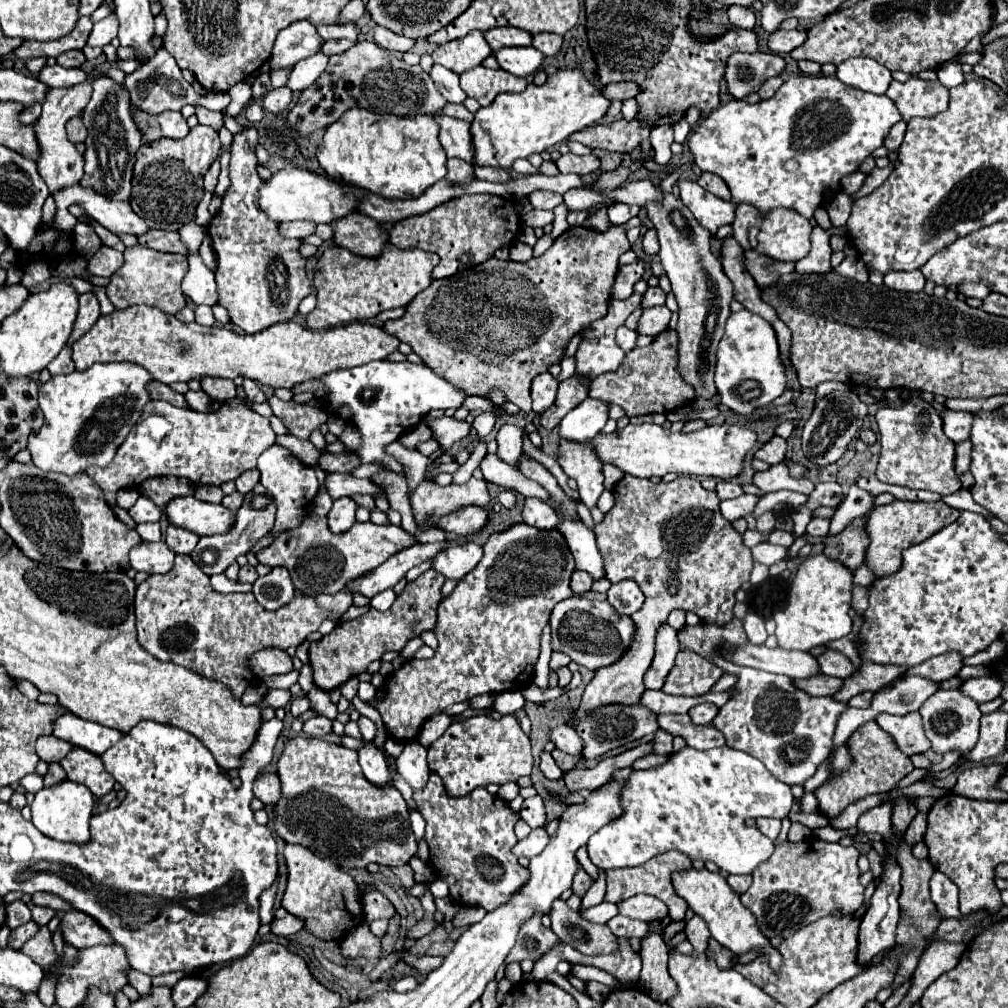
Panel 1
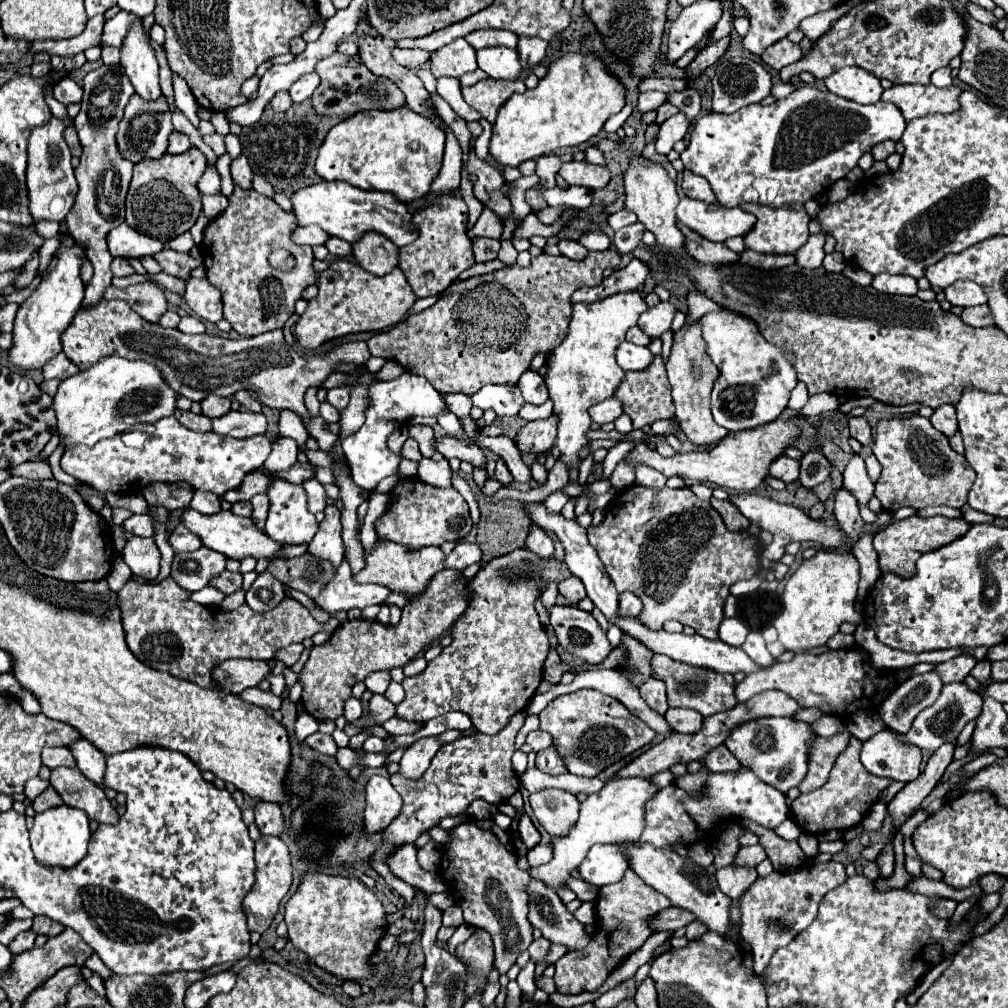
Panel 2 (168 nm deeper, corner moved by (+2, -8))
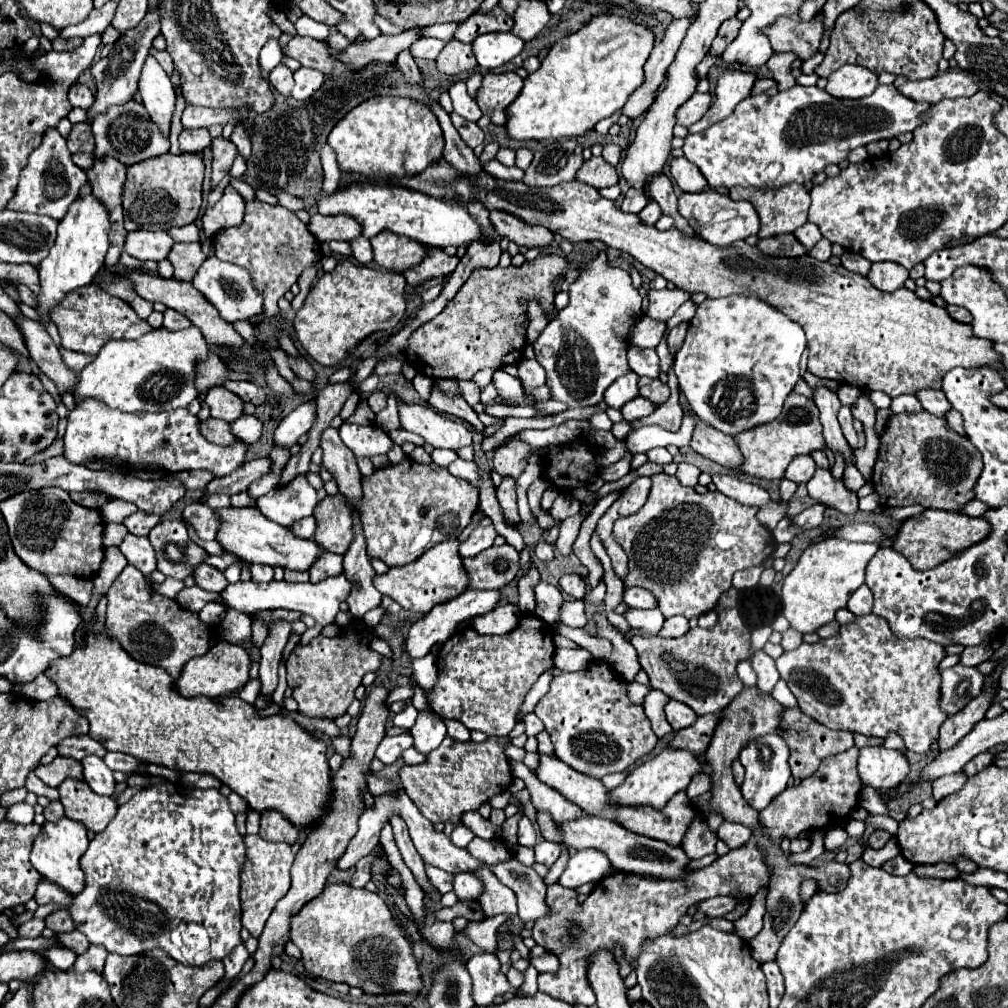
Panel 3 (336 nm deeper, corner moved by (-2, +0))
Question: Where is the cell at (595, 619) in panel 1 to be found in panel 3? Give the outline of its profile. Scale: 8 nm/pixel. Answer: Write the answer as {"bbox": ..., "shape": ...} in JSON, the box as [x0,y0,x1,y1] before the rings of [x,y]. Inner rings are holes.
{"bbox":[534,583,564,625],"shape":[[[538,583],[534,593],[536,593],[536,611],[534,611],[534,615],[538,619],[542,619],[544,623],[554,625],[560,619],[562,603],[564,603],[564,597],[562,597],[560,589],[554,587],[554,585],[548,585],[548,583]]]}

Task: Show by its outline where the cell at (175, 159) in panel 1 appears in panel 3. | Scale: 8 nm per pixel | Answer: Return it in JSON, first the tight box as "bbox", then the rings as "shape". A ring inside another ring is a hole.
{"bbox":[122,153,204,231],"shape":[[[166,153],[130,165],[122,195],[126,231],[138,229],[168,231],[174,225],[194,223],[202,205],[202,179],[204,179],[204,161],[202,155],[198,153],[180,153],[180,155]]]}

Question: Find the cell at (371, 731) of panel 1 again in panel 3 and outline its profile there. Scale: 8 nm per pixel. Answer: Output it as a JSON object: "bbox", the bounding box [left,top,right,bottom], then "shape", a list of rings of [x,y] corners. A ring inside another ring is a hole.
{"bbox":[376,731,412,765],"shape":[[[406,731],[406,733],[400,733],[400,735],[396,735],[396,737],[384,737],[382,741],[380,741],[380,745],[378,745],[378,749],[376,749],[376,757],[384,763],[384,765],[390,765],[390,763],[394,763],[398,757],[400,757],[400,753],[404,751],[404,749],[408,749],[408,747],[412,747],[412,735]]]}

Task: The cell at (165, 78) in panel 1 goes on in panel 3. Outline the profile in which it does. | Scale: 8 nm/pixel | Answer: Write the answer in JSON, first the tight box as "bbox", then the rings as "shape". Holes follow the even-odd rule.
{"bbox":[92,101,170,165],"shape":[[[128,101],[124,105],[108,109],[108,113],[98,115],[96,121],[92,121],[92,133],[96,139],[96,157],[110,155],[124,165],[134,165],[150,157],[158,157],[170,151],[170,141],[166,133],[160,133],[156,125],[152,125],[152,119],[148,117],[148,111],[138,101]]]}

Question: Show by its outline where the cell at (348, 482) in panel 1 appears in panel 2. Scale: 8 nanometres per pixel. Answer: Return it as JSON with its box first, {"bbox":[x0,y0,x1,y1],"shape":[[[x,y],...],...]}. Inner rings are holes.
{"bbox":[302,479,326,513],"shape":[[[310,479],[310,481],[304,481],[302,487],[304,487],[304,491],[306,491],[308,511],[310,511],[310,513],[322,511],[324,505],[326,505],[326,493],[324,493],[322,483],[318,483],[316,479]]]}

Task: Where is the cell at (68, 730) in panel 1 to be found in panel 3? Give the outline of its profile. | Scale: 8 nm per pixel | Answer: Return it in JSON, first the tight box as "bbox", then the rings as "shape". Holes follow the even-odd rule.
{"bbox":[82,755,116,795],"shape":[[[88,755],[82,759],[84,765],[84,781],[90,785],[92,791],[96,791],[98,795],[112,795],[116,781],[114,781],[114,773],[104,765],[104,759],[96,757],[96,755]]]}

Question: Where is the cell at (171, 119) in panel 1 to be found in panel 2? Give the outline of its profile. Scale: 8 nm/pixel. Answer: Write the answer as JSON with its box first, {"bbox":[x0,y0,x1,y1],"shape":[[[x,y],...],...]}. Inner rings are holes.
{"bbox":[168,131,192,155],"shape":[[[176,131],[170,135],[168,153],[172,153],[172,155],[180,155],[180,153],[186,153],[190,147],[192,147],[192,143],[190,143],[188,135],[184,135],[184,133],[176,133]]]}

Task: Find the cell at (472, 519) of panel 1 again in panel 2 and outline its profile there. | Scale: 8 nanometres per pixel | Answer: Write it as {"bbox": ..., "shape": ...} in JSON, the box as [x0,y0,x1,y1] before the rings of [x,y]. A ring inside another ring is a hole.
{"bbox":[374,477,470,551],"shape":[[[416,477],[400,479],[390,491],[390,507],[374,523],[376,535],[382,541],[400,543],[410,551],[418,551],[428,545],[440,547],[444,541],[462,541],[470,529],[470,513],[462,495],[452,487],[432,487]]]}

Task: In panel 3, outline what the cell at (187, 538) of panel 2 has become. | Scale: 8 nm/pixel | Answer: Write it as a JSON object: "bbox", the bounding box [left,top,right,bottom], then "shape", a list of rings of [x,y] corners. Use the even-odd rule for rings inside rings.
{"bbox":[182,503,220,541],"shape":[[[202,503],[186,505],[186,509],[182,511],[182,521],[188,523],[196,531],[196,535],[204,541],[212,541],[216,537],[218,525],[220,525],[216,511],[212,511],[210,507],[206,507]]]}

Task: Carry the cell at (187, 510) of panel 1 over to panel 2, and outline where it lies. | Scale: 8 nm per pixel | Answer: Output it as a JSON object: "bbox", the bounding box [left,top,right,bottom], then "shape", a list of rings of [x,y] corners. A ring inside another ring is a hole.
{"bbox":[182,509,284,561],"shape":[[[186,509],[184,515],[182,515],[182,525],[188,525],[188,529],[192,529],[192,533],[196,533],[208,549],[214,549],[214,551],[226,555],[228,559],[234,559],[234,561],[242,561],[246,557],[270,559],[270,561],[272,559],[284,559],[282,545],[278,541],[270,539],[262,529],[258,529],[252,519],[238,517],[232,511],[220,511],[220,513],[214,513],[214,515],[202,515],[202,513],[194,511],[194,509]]]}

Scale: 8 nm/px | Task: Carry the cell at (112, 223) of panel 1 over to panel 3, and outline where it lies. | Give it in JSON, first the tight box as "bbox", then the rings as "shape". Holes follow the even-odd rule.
{"bbox":[124,231,174,261],"shape":[[[130,231],[126,235],[126,245],[124,251],[140,261],[152,259],[152,261],[162,261],[168,255],[168,249],[172,249],[174,241],[172,237],[156,231]]]}

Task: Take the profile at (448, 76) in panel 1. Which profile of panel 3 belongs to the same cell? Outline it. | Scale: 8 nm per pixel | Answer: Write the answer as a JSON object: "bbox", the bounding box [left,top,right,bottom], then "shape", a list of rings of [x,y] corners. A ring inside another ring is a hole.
{"bbox":[448,81,482,121],"shape":[[[456,81],[450,89],[448,89],[452,103],[454,103],[454,111],[462,117],[466,117],[468,121],[478,121],[482,117],[480,107],[476,105],[476,101],[468,95],[466,91],[466,83],[464,81]]]}

